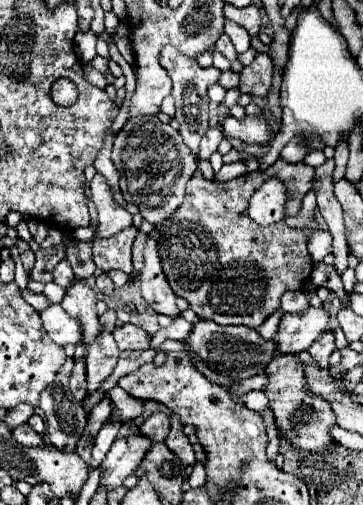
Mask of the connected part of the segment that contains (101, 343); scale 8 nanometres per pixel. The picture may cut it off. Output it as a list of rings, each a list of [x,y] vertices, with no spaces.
[[[108,309],[104,315],[100,315],[102,333],[100,337],[90,345],[86,355],[86,375],[88,375],[88,391],[96,391],[104,379],[110,377],[114,371],[120,349],[116,347],[116,341],[112,337],[112,331],[116,327],[116,311]]]

